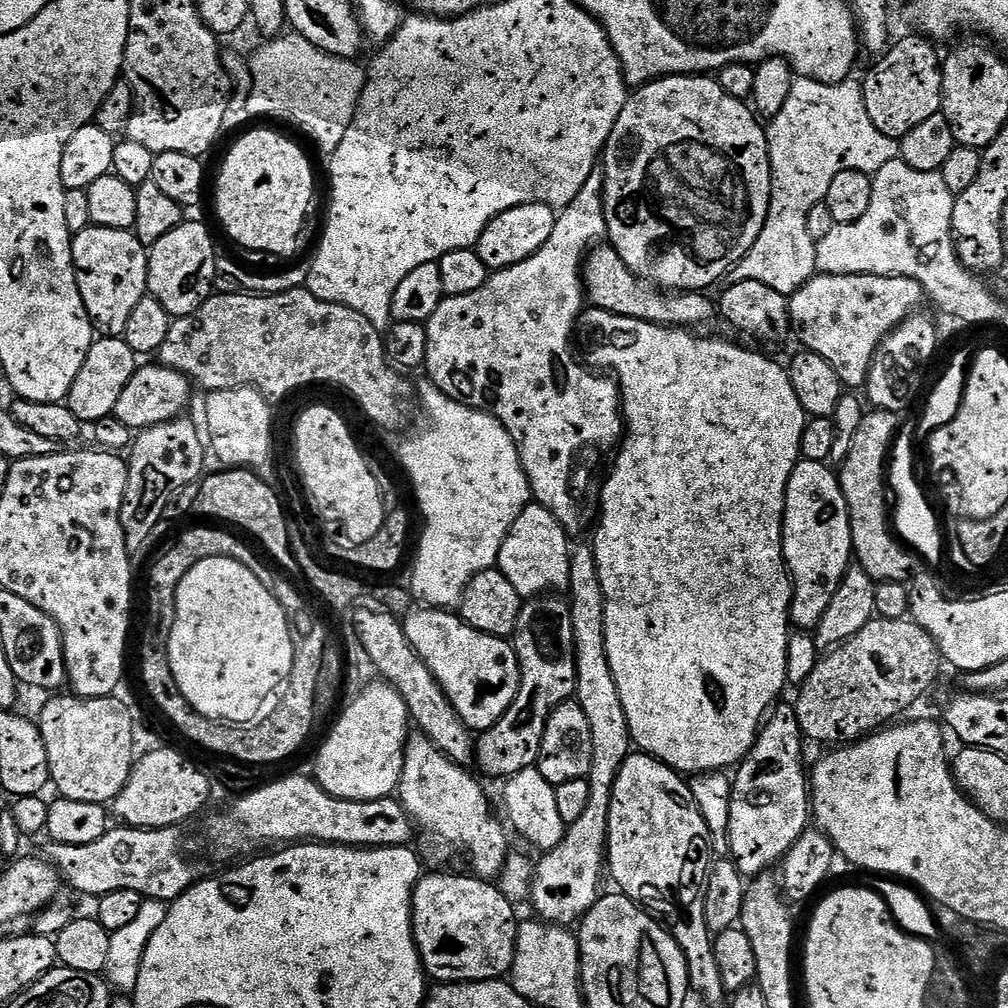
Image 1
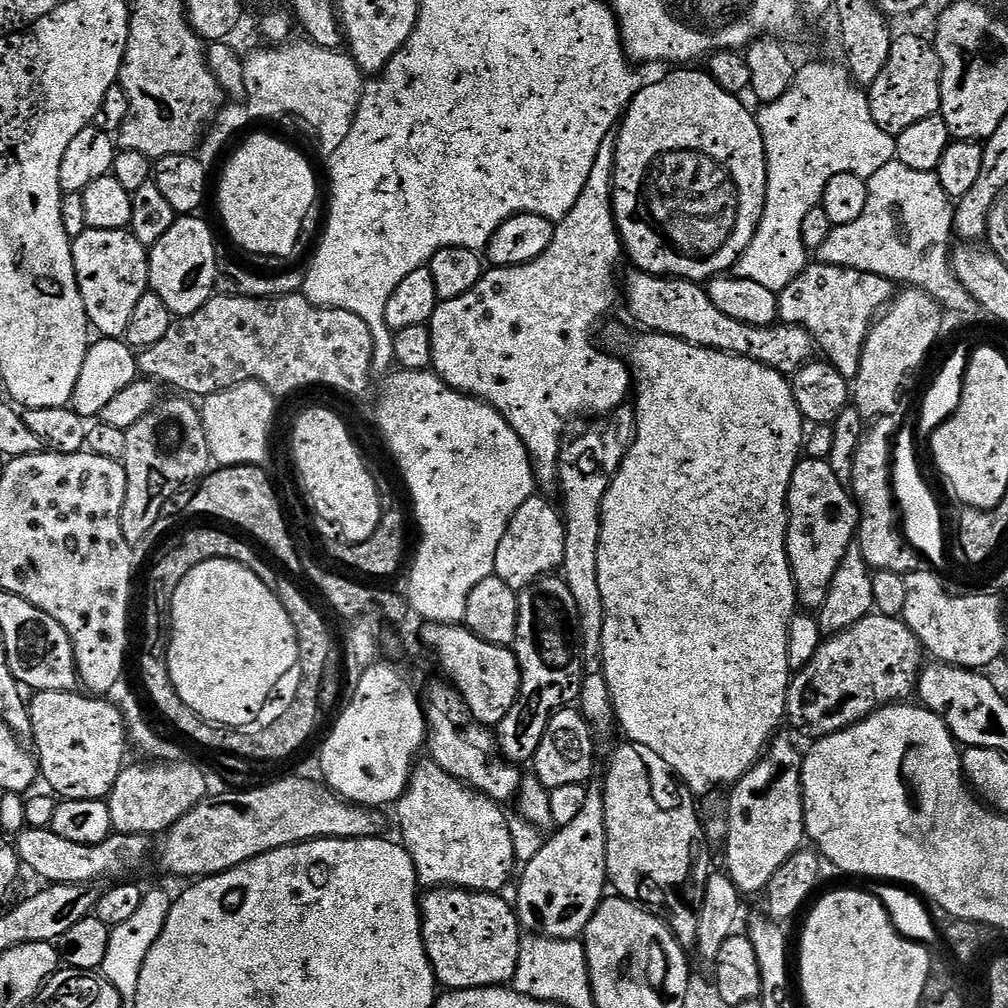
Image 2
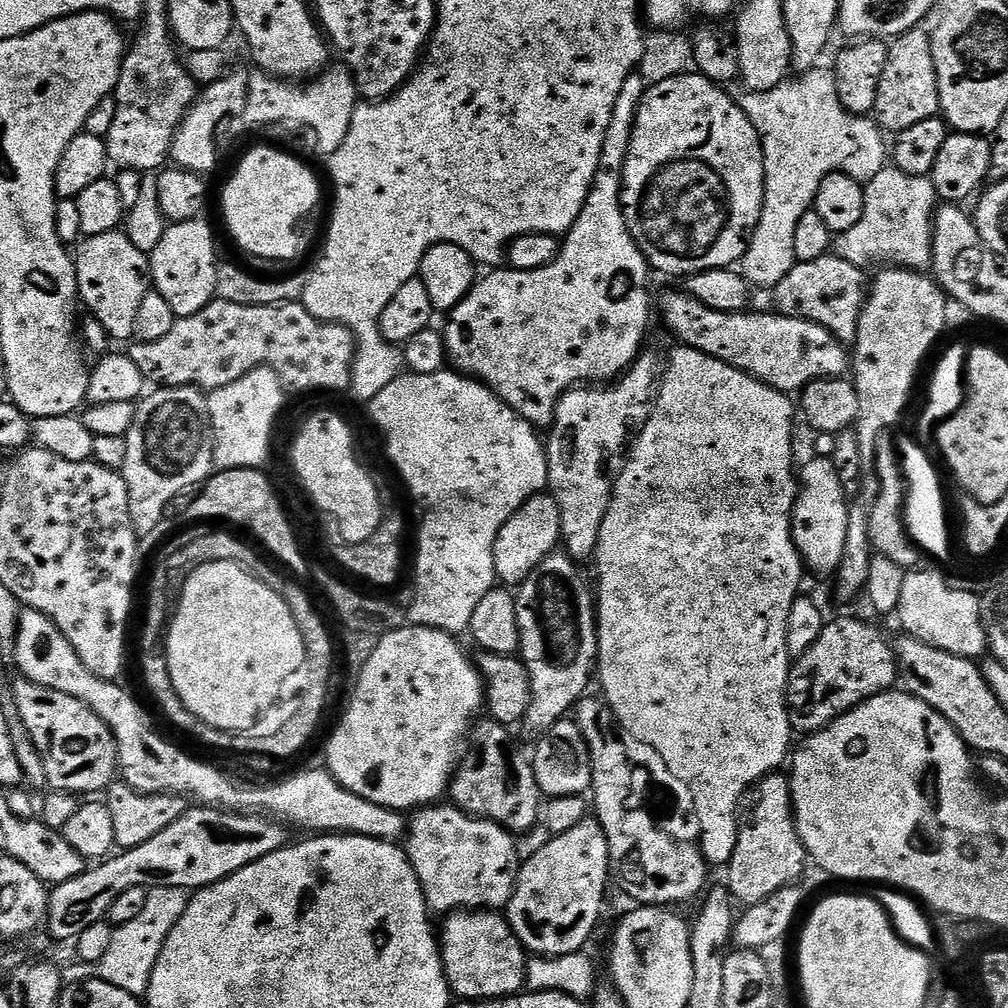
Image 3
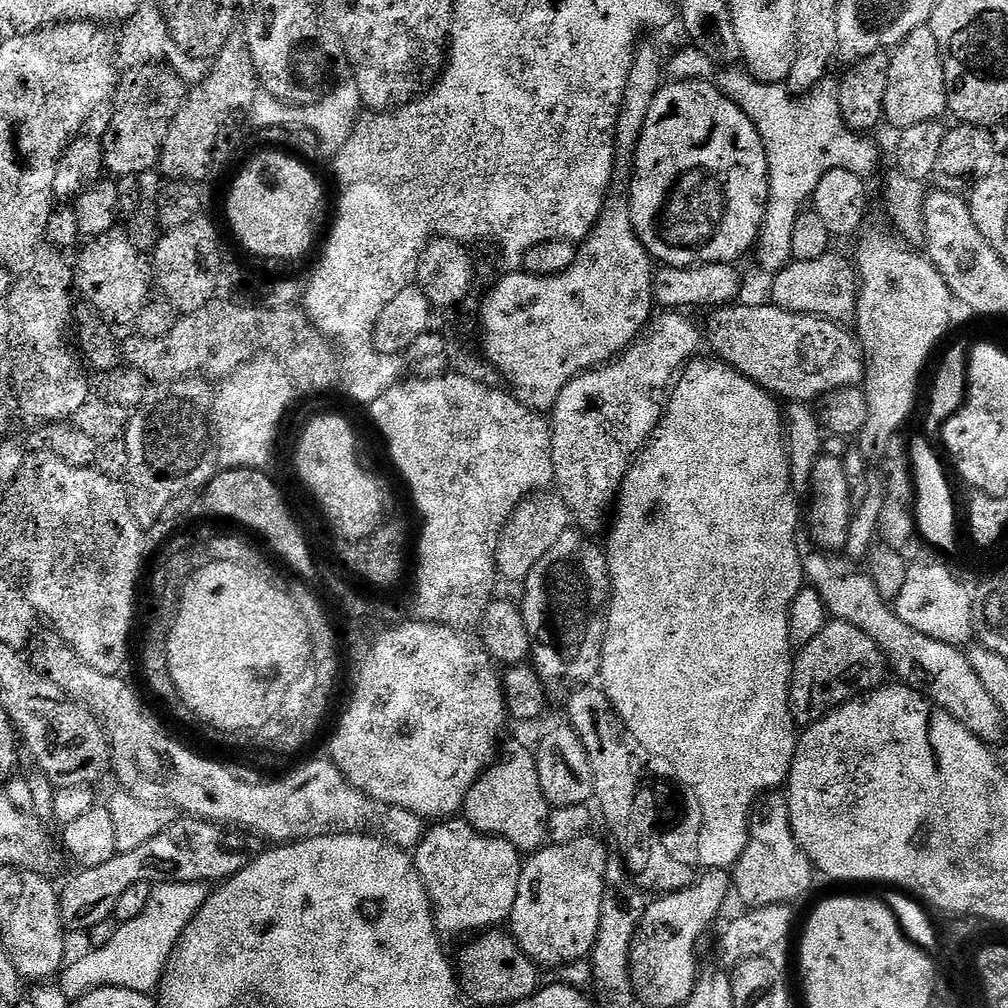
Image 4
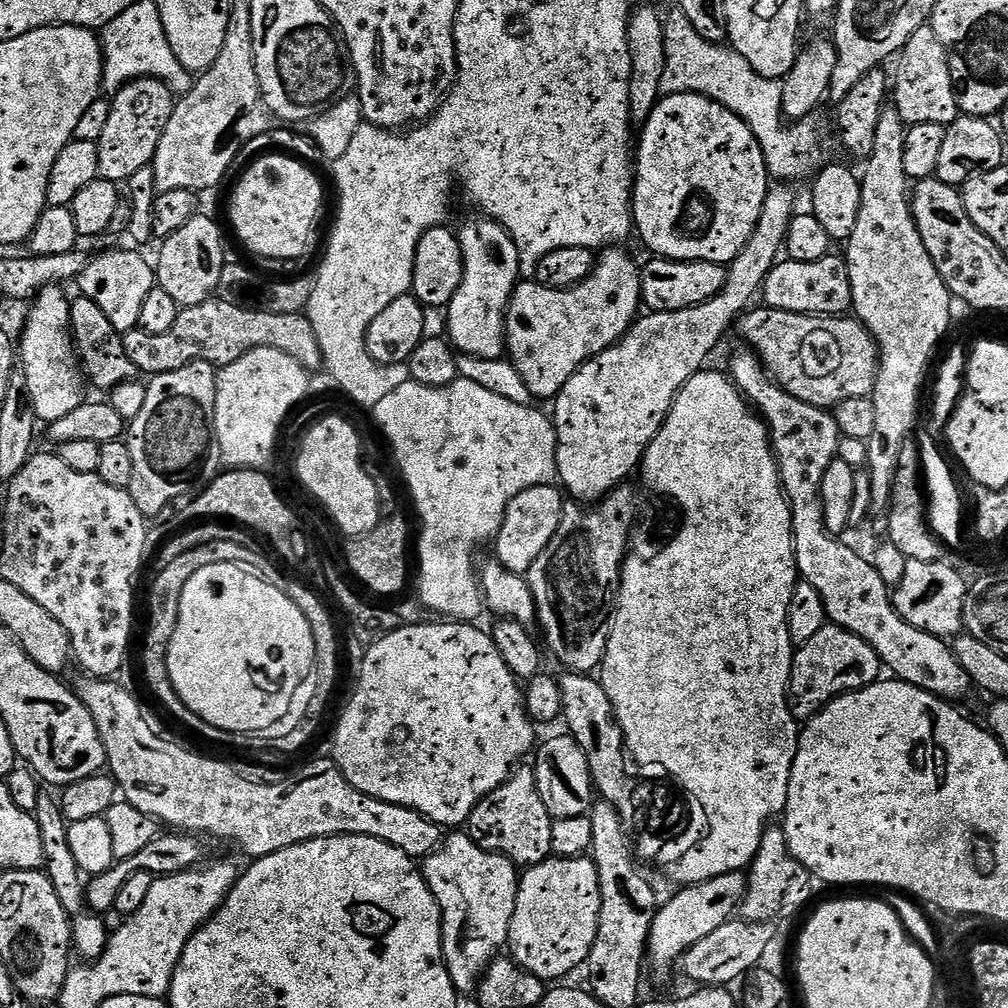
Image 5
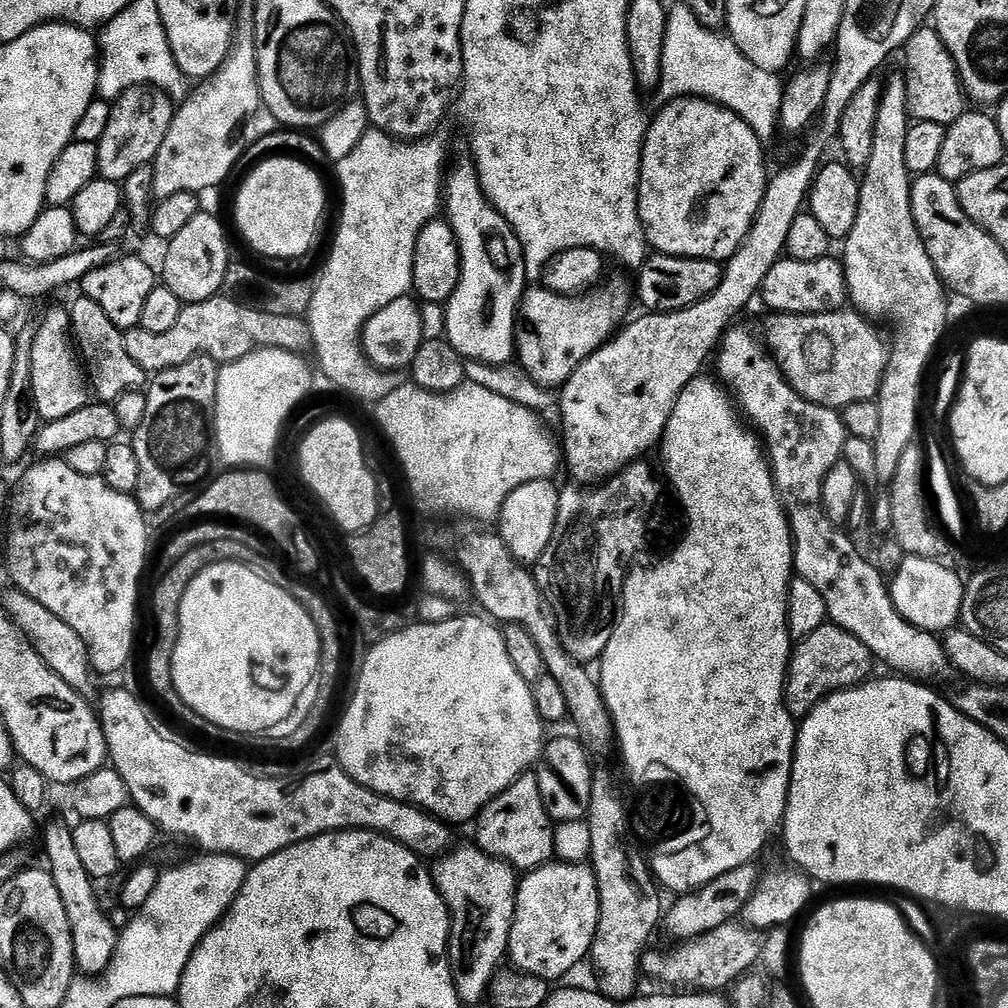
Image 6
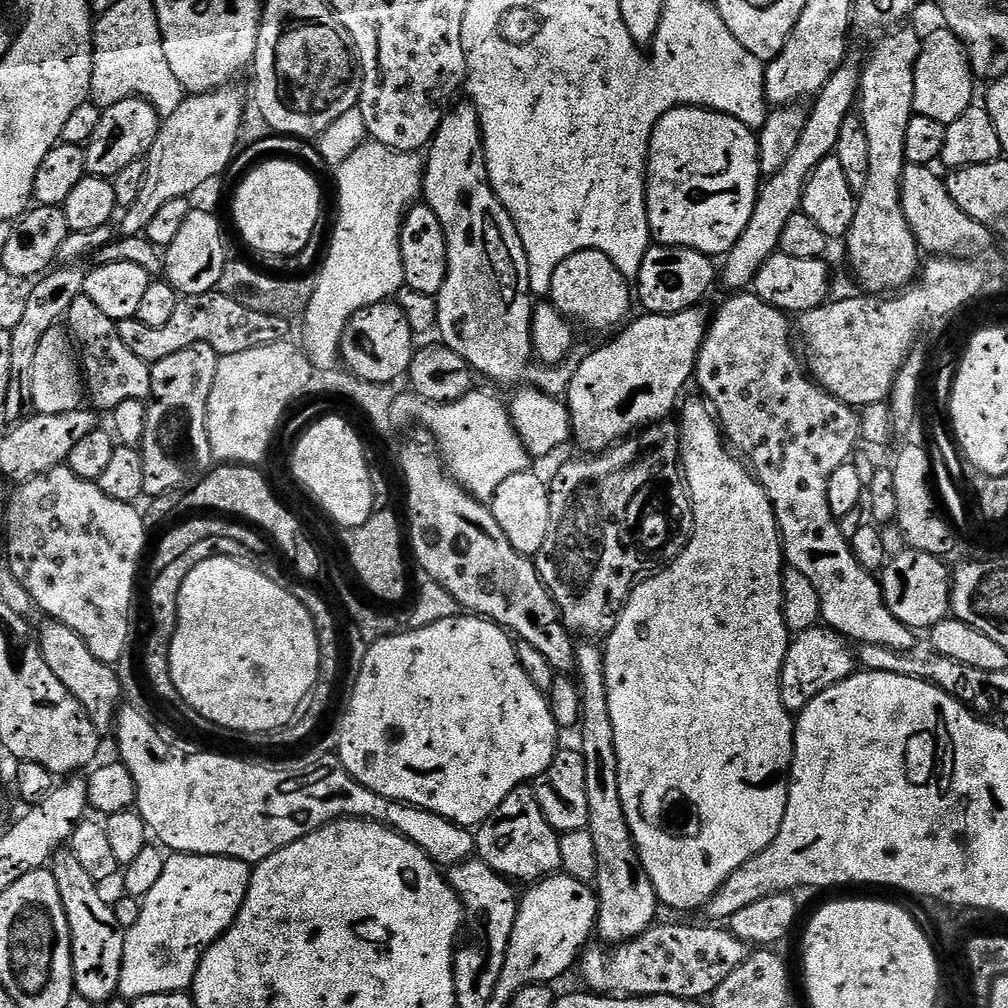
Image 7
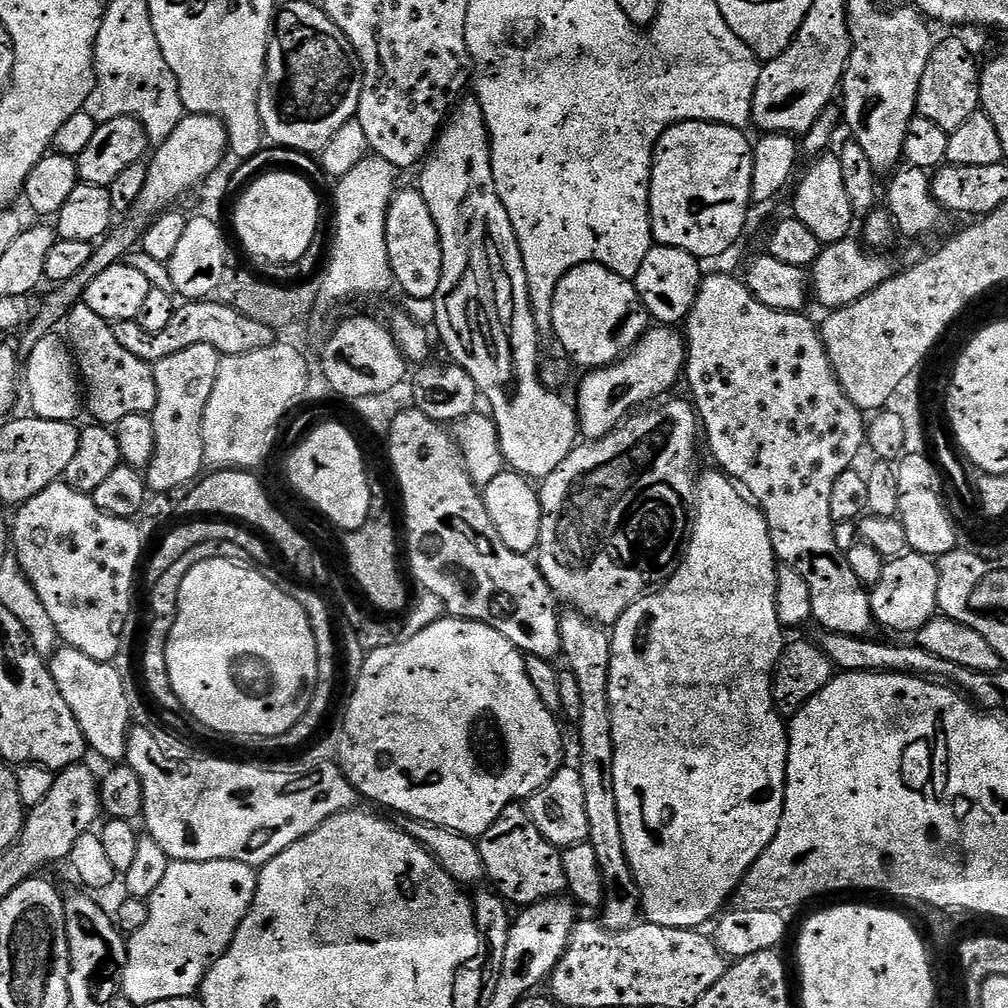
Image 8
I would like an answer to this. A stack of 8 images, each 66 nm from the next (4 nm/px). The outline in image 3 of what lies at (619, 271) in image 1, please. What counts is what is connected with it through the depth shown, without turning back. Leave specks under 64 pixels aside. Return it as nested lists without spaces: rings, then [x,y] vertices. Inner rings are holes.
[[[686,290],[680,292],[664,292],[658,300],[658,312],[664,315],[664,324],[677,336],[681,345],[697,348],[702,354],[710,354],[730,366],[763,381],[780,392],[799,393],[810,382],[825,380],[831,376],[843,377],[850,368],[850,352],[845,345],[836,339],[830,330],[818,326],[809,320],[799,320],[793,316],[781,316],[772,312],[723,312],[706,306],[698,298],[691,296]]]

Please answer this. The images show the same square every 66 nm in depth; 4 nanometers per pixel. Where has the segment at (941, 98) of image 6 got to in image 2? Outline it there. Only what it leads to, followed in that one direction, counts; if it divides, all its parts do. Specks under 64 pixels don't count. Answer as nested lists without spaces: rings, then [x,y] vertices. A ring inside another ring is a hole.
[[[897,35],[892,41],[886,66],[867,89],[874,122],[878,122],[882,130],[897,137],[902,130],[914,126],[914,122],[922,122],[922,118],[937,115],[940,111],[941,78],[940,56],[929,41],[927,44],[920,36]]]

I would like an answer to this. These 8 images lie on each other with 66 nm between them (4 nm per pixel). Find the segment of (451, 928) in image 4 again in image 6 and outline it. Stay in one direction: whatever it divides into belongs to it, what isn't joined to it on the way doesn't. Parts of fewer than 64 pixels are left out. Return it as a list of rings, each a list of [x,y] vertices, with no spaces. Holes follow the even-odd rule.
[[[460,848],[453,856],[444,854],[431,865],[430,871],[441,898],[448,907],[452,929],[448,934],[448,963],[451,966],[452,981],[461,1005],[474,1006],[487,997],[498,966],[505,961],[508,952],[510,930],[516,913],[516,890],[518,876],[507,863],[485,855],[479,848]]]

